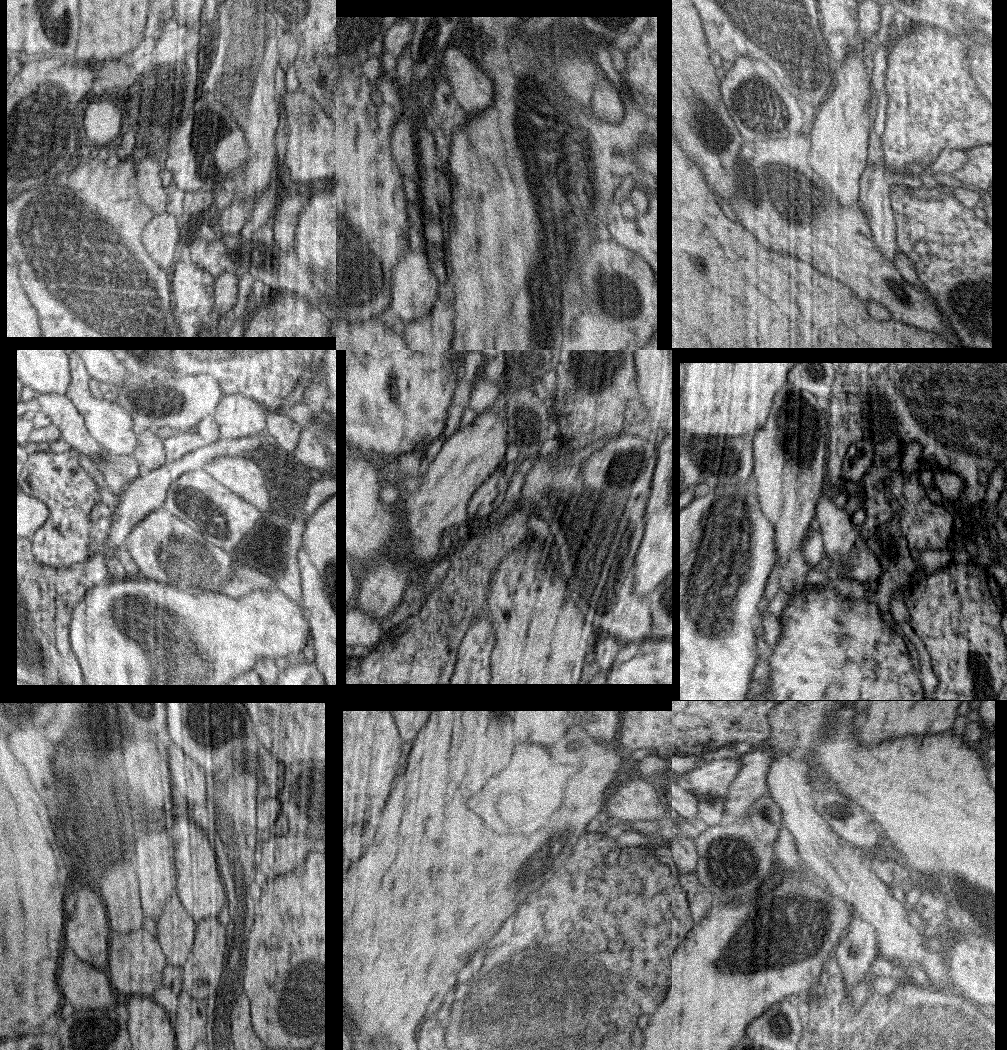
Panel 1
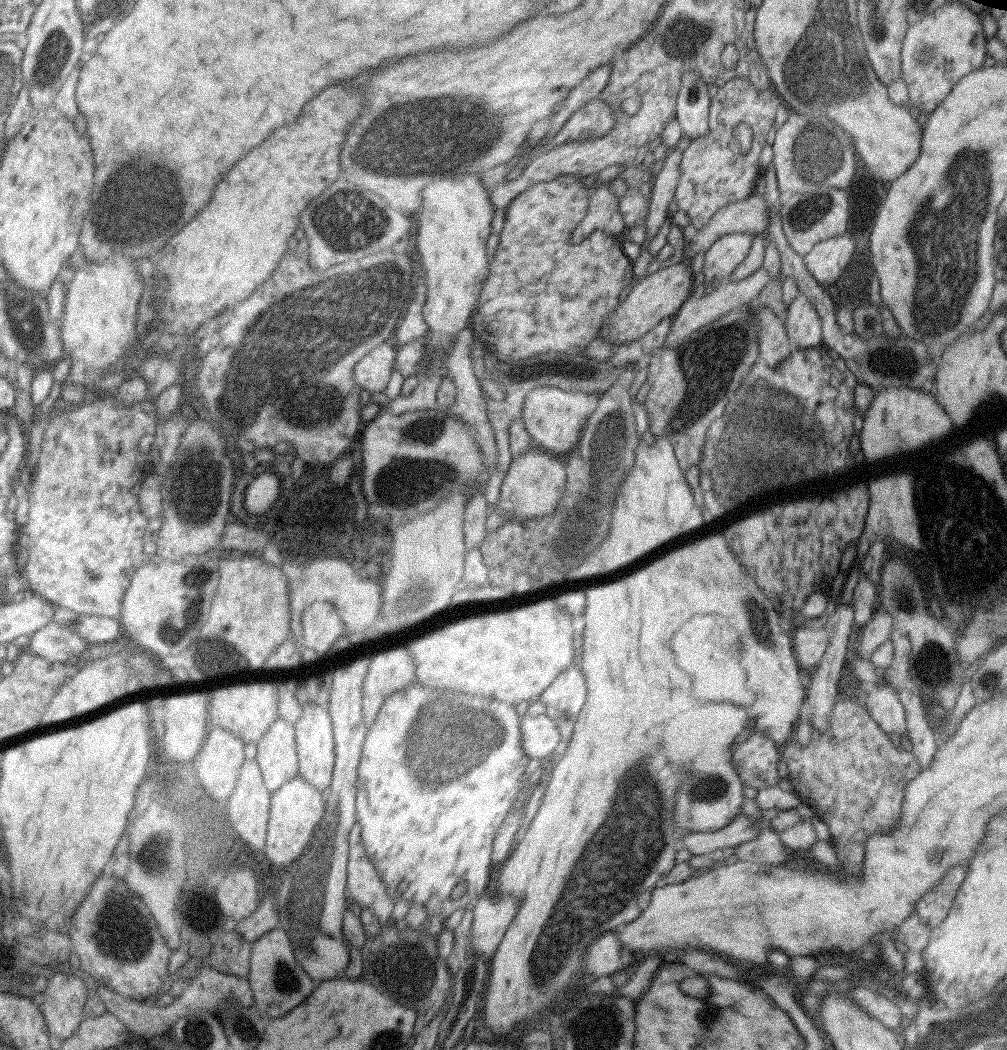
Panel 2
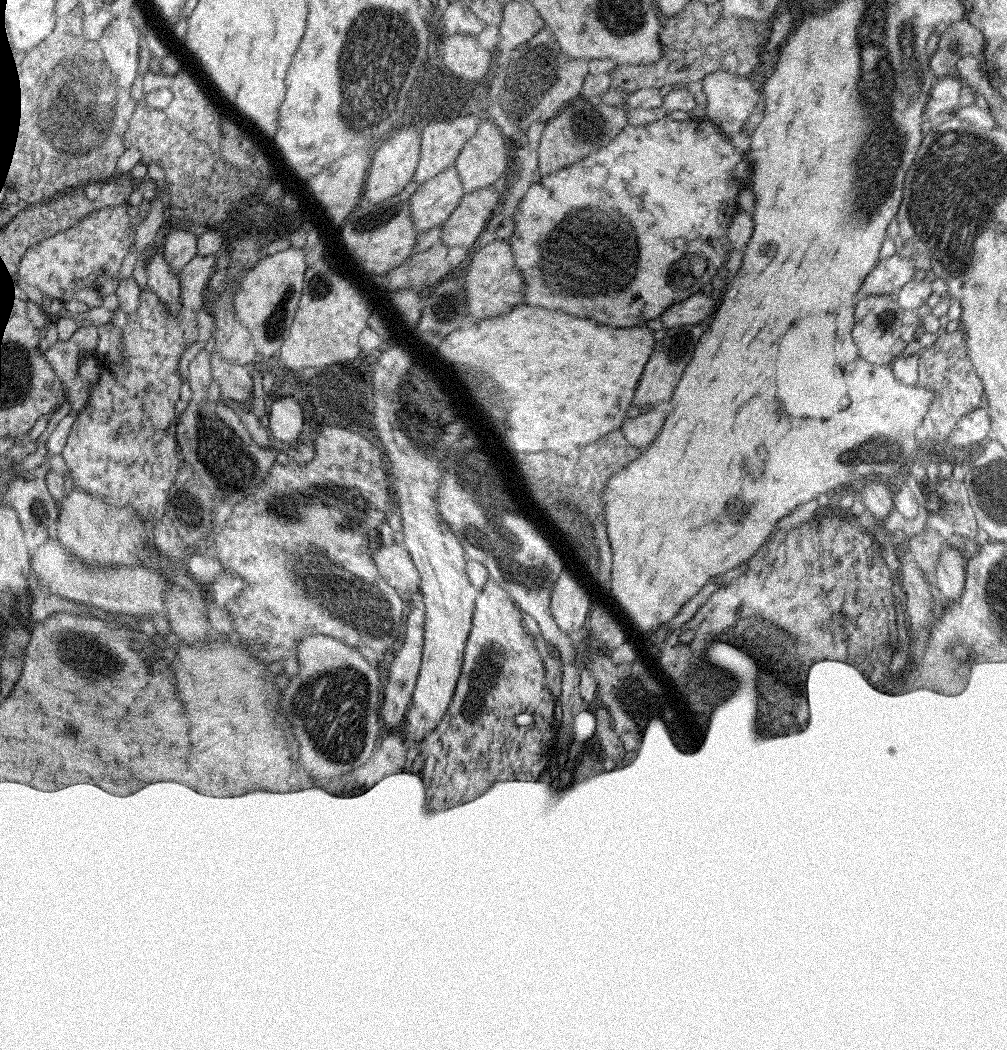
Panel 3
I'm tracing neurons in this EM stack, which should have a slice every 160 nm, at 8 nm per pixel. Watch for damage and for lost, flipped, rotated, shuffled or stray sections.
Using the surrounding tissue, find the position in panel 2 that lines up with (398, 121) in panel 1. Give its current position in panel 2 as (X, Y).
(471, 859)

